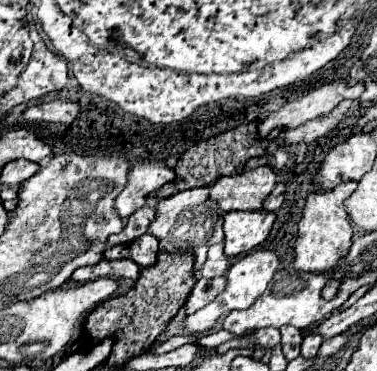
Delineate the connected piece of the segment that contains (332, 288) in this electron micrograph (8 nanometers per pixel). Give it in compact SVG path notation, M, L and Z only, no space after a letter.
M342 183L340 187L326 191L326 193L316 193L314 189L308 193L306 205L304 205L304 213L302 219L298 223L298 239L296 239L296 247L294 247L294 269L296 271L306 271L306 273L316 273L316 275L324 275L328 277L326 285L322 287L322 299L330 301L338 295L338 279L330 277L336 269L336 263L348 255L350 245L352 245L352 227L350 227L350 219L344 207L344 201L352 195L352 191L356 189L358 183Z

